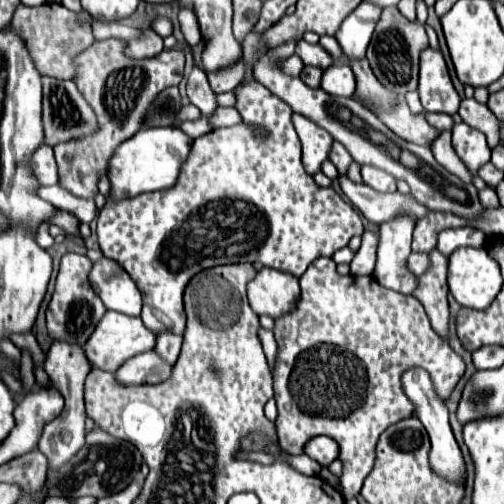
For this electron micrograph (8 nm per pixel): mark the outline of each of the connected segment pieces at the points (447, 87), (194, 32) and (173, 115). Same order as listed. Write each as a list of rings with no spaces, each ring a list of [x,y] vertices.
[[[425,49],[421,53],[421,71],[419,71],[419,97],[423,109],[429,113],[447,113],[455,115],[459,111],[461,97],[457,95],[445,59],[441,51]]]
[[[183,7],[179,11],[179,23],[181,23],[181,31],[185,35],[185,41],[195,47],[199,41],[201,41],[201,33],[199,33],[199,23],[195,19],[195,15],[191,13],[191,9]]]
[[[167,87],[167,89],[163,89],[157,95],[157,99],[147,109],[147,115],[143,117],[141,129],[161,127],[161,125],[173,125],[177,121],[179,111],[181,111],[179,87]]]

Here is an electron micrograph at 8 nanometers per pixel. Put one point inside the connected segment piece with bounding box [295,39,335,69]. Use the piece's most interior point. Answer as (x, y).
(311, 54)

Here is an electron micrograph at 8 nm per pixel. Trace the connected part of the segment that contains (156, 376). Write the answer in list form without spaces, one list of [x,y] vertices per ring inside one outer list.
[[[151,349],[123,363],[115,371],[115,377],[125,385],[143,385],[143,383],[163,383],[171,377],[171,373],[173,365],[163,361],[163,357],[155,349]]]

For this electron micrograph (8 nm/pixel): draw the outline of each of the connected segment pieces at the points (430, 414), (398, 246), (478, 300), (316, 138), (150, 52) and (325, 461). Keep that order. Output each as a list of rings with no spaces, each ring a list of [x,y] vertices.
[[[409,369],[403,373],[401,377],[403,381],[403,391],[405,395],[411,399],[411,403],[415,405],[415,415],[421,419],[421,423],[425,425],[429,437],[431,437],[431,455],[429,455],[429,461],[431,461],[431,467],[435,467],[435,471],[449,479],[449,481],[461,481],[465,477],[465,461],[463,461],[463,455],[461,455],[461,449],[455,441],[455,435],[451,431],[451,425],[449,425],[449,409],[445,405],[443,399],[439,399],[439,393],[435,391],[435,385],[431,383],[431,377],[427,375],[427,371],[423,369]]]
[[[399,217],[379,227],[379,249],[373,277],[379,285],[403,295],[413,295],[417,287],[417,277],[407,267],[413,227],[415,221],[409,217]]]
[[[463,247],[457,249],[455,253],[451,253],[449,257],[449,291],[455,297],[455,301],[461,307],[469,307],[469,309],[485,309],[487,305],[493,303],[493,299],[497,297],[497,293],[503,287],[503,277],[499,271],[499,263],[495,263],[495,259],[487,253],[487,249],[471,249],[471,247]]]
[[[293,113],[293,125],[303,145],[303,167],[309,175],[315,175],[321,171],[321,163],[329,159],[333,137],[299,113]]]
[[[143,31],[143,37],[137,41],[129,41],[127,55],[129,57],[153,57],[163,51],[163,39],[155,31]]]
[[[313,437],[307,447],[305,447],[305,453],[315,459],[319,465],[327,467],[329,463],[333,463],[339,455],[339,445],[333,441],[333,439],[327,439],[327,437]]]

